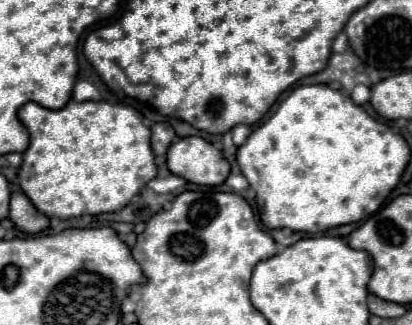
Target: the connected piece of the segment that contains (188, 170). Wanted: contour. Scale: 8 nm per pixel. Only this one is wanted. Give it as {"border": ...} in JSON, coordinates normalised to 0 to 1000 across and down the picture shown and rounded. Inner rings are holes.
{"border":[[[490,422],[427,428],[408,458],[408,520],[476,569],[539,569],[558,532],[549,483]]]}

